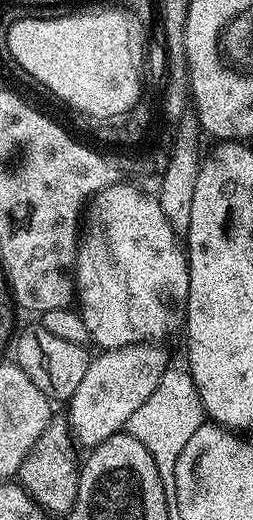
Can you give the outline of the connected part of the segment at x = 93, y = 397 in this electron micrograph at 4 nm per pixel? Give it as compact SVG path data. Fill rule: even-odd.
M145 342L125 348L110 348L89 359L86 375L66 404L68 427L73 441L81 449L97 448L106 442L106 438L121 431L127 425L130 414L134 414L134 410L138 410L138 406L154 394L162 374L169 367L168 356L158 345L156 342Z

